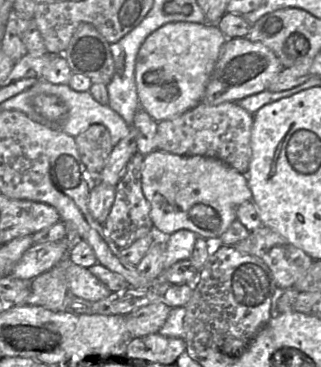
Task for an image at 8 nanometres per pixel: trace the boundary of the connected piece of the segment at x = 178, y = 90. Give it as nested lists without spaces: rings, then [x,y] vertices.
[[[190,22],[167,23],[148,35],[139,48],[135,64],[140,107],[157,122],[196,107],[202,102],[226,40],[217,25]]]

